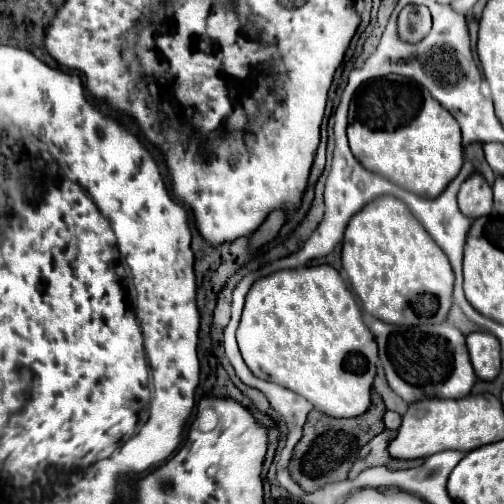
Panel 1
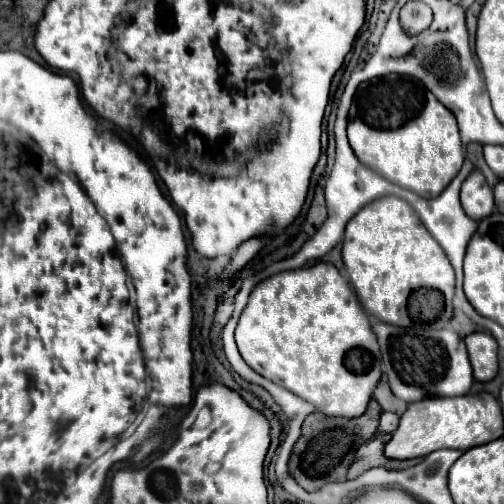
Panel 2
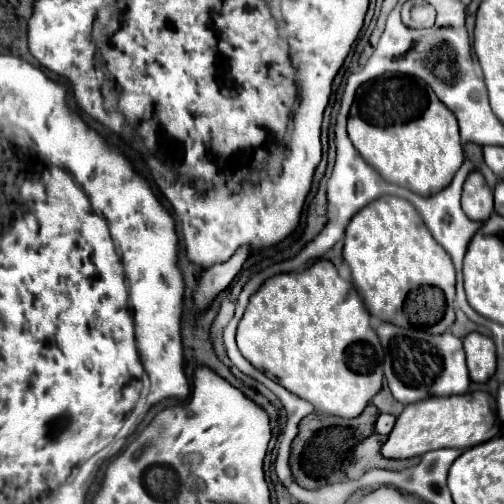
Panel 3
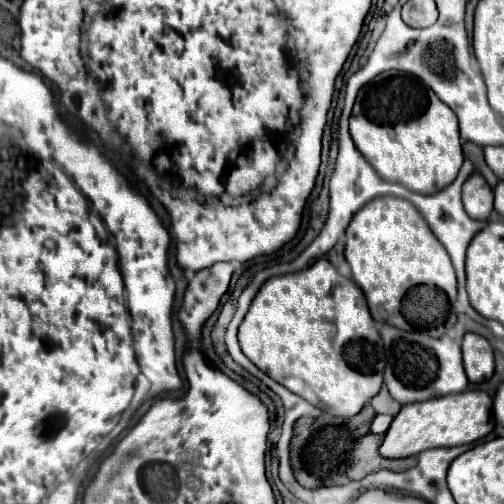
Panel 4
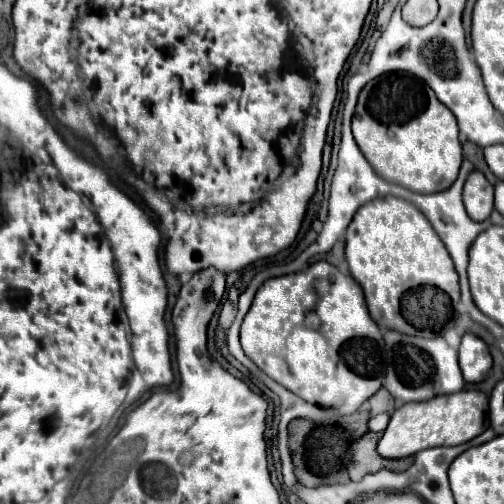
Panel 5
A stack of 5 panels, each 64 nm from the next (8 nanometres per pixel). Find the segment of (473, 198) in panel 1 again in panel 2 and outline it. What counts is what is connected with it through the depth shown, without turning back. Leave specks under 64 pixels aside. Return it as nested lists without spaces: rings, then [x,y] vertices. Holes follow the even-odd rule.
[[[472,170],[470,176],[462,184],[462,208],[466,216],[472,220],[482,220],[484,216],[490,216],[494,210],[494,196],[490,186],[484,180],[484,174],[478,170]]]

